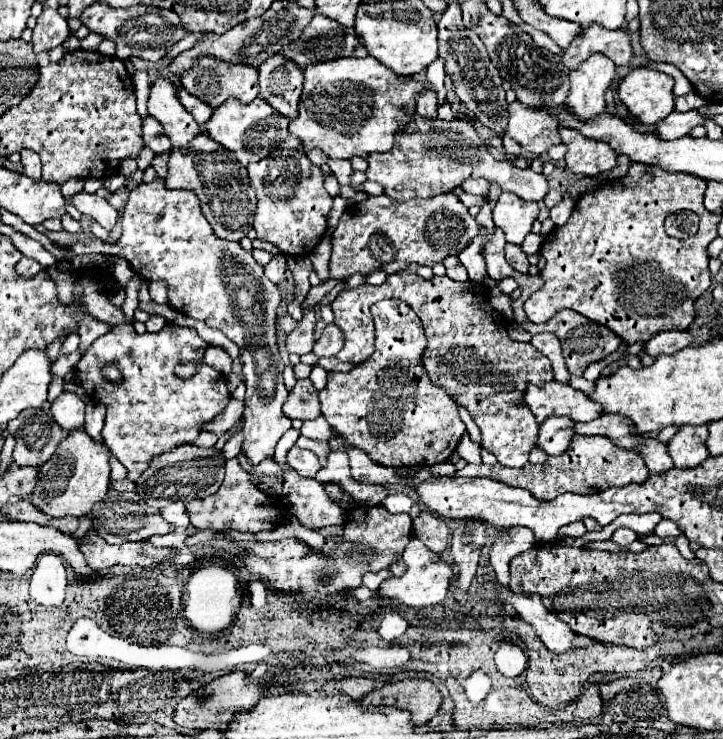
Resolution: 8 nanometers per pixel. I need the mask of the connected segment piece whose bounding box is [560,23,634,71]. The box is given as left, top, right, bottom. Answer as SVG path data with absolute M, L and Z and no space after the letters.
M592 23L590 27L582 27L582 35L578 35L570 47L562 49L560 61L572 71L594 53L604 53L616 65L630 65L634 57L630 37L624 29L606 31L604 27L598 27L598 23Z

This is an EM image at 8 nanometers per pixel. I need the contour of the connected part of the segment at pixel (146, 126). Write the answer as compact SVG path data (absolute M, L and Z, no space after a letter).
M144 117L142 121L142 129L144 129L144 143L154 151L154 153L166 153L170 151L170 139L166 139L162 125L152 117Z

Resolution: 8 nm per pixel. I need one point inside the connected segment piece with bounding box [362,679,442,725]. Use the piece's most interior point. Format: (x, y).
(421, 697)

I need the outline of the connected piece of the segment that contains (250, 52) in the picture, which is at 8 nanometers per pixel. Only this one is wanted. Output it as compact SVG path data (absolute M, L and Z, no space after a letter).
M274 1L270 5L270 11L266 11L260 17L254 19L246 19L246 23L238 23L238 27L232 27L230 31L216 35L216 33L208 33L200 43L196 43L192 49L180 53L172 65L170 71L174 75L182 75L186 69L192 67L196 57L202 55L214 55L222 61L230 61L230 63L246 63L252 67L258 67L264 59L268 59L270 55L274 55L276 51L280 51L282 47L286 47L288 43L294 43L294 39L298 39L298 35L302 35L302 27L306 27L306 23L310 23L310 19L314 17L314 13L310 9L300 7L296 1Z

